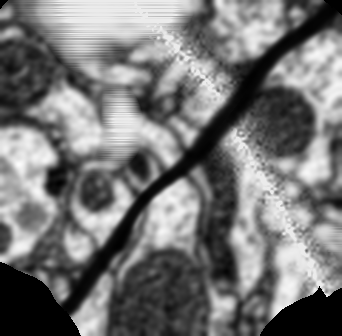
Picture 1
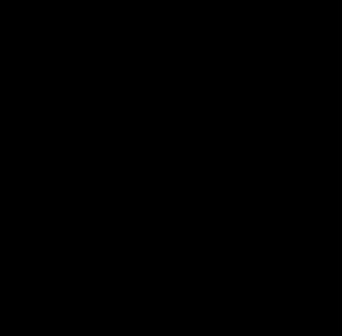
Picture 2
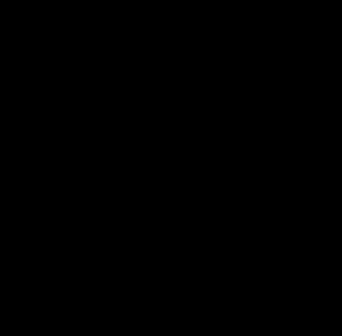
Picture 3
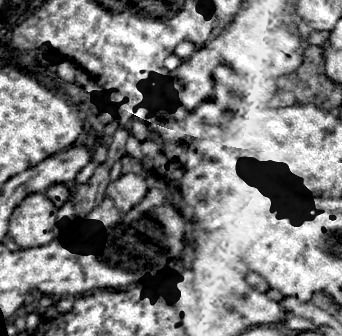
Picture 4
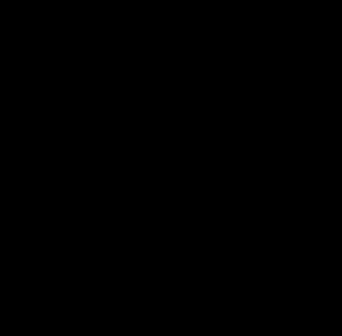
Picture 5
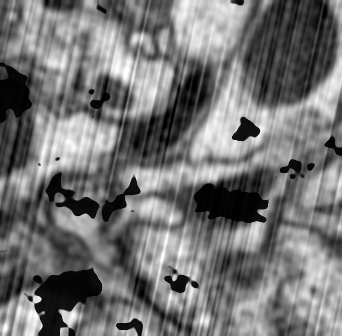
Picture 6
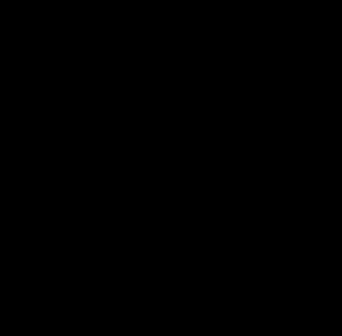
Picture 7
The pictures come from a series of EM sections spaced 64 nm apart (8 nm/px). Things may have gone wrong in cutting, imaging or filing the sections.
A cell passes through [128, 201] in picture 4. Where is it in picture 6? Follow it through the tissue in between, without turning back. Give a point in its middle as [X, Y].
[157, 210]

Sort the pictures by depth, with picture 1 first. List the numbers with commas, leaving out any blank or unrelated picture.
1, 6, 4

